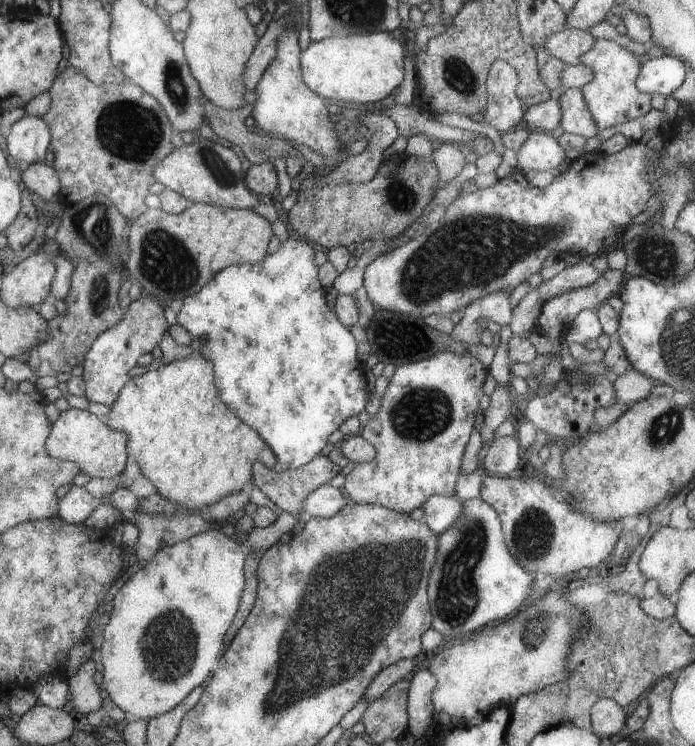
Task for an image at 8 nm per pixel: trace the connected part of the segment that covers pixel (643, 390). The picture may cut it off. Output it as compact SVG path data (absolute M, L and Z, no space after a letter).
M628 368L619 376L612 377L611 381L614 390L614 400L626 405L632 405L645 399L650 394L651 387L655 384L661 384L631 368Z

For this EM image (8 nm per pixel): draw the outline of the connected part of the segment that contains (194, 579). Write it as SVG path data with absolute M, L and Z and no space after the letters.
M207 529L204 533L189 537L184 541L176 542L171 546L160 548L150 559L135 567L131 576L117 590L113 599L108 622L103 626L101 632L101 645L99 646L101 660L99 671L101 672L100 687L105 688L108 697L124 712L128 717L137 719L150 719L157 715L167 713L175 707L195 686L199 686L205 678L211 676L217 667L220 656L223 654L223 638L235 618L236 610L239 608L241 596L244 588L244 566L243 548L233 542L231 538L224 534L223 530Z

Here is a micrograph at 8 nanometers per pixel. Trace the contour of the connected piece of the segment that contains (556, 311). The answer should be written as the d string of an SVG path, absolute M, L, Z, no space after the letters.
M607 268L607 270L603 271L597 277L597 280L593 284L587 285L586 287L579 287L575 290L565 291L549 298L549 300L546 300L542 304L541 310L536 318L534 330L539 332L550 344L554 340L560 342L561 338L565 338L567 335L569 327L580 310L589 309L595 312L601 303L606 302L612 295L616 295L617 290L623 284L622 282L622 271Z

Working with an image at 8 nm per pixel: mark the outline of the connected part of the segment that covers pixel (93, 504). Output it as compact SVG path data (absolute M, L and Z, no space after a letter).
M72 485L67 494L60 499L58 514L68 523L83 523L97 508L98 503L98 498L84 486Z

